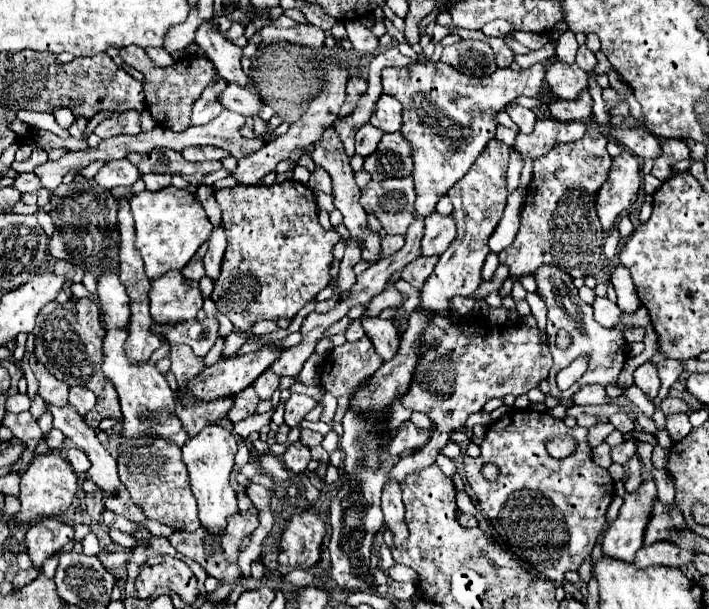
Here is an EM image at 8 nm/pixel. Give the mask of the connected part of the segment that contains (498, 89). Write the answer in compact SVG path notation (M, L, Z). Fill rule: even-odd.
M546 58L528 68L514 72L512 68L496 70L486 78L468 78L444 62L414 62L402 68L384 68L384 92L394 96L404 106L404 124L400 132L412 142L414 152L414 184L416 184L416 214L430 216L434 206L448 188L460 180L476 162L486 144L496 132L496 112L518 96L538 98L546 86L546 70L552 60ZM454 120L454 122L448 122Z

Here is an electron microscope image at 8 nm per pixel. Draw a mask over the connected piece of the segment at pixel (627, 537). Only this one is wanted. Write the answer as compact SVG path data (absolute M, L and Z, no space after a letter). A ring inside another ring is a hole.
M644 480L634 494L626 494L616 522L608 526L602 540L604 556L612 560L632 562L642 548L642 528L646 528L646 512L656 496L654 480Z

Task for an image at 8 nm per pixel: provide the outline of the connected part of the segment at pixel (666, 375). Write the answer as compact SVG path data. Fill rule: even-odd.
M666 358L664 362L658 364L658 374L662 380L660 392L668 394L668 388L678 380L678 376L684 372L684 360L674 360L674 358Z

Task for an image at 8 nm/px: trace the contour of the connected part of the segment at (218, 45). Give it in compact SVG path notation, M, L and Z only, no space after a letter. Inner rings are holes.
M204 20L198 26L194 42L204 50L204 54L210 58L222 78L226 78L228 82L246 84L246 74L240 66L242 48L230 42L216 26L210 24L210 20Z

